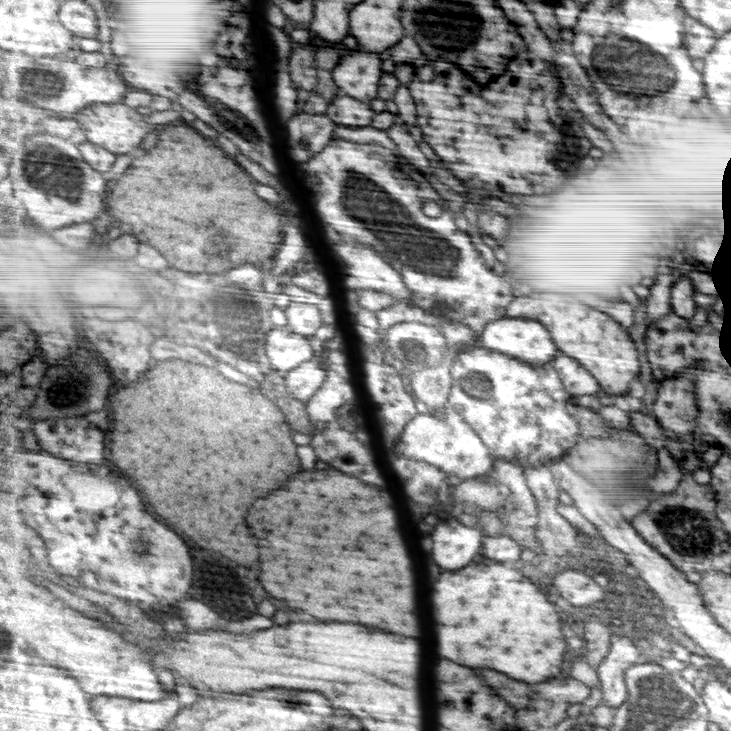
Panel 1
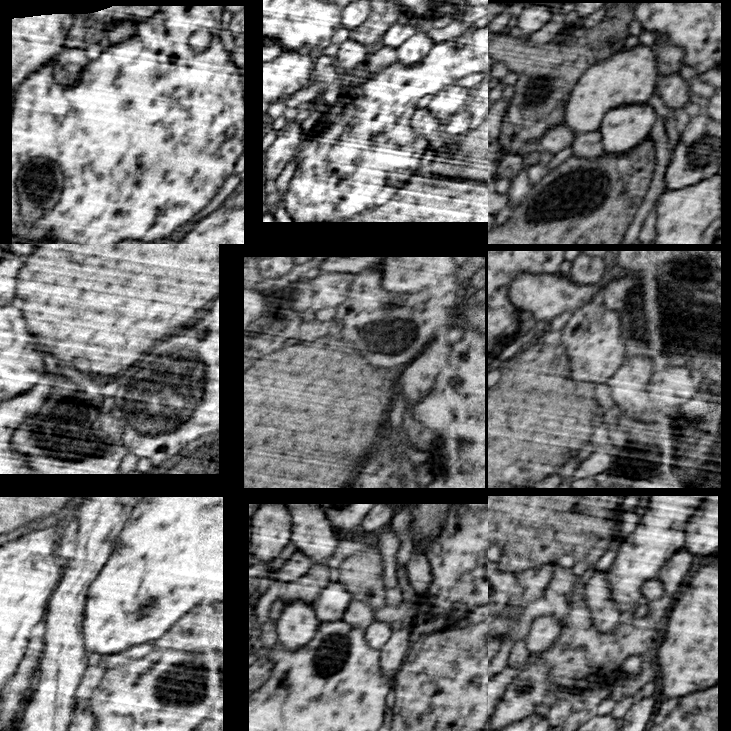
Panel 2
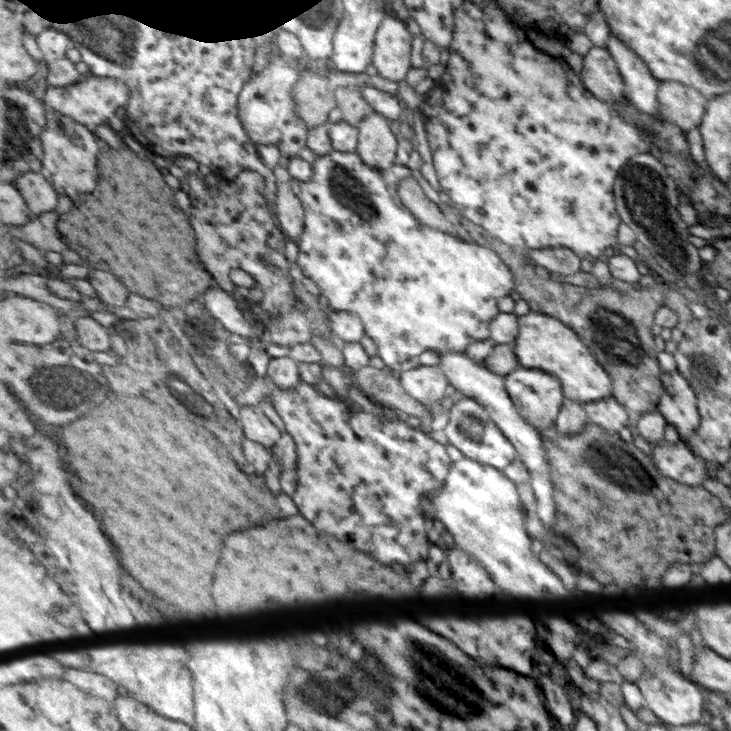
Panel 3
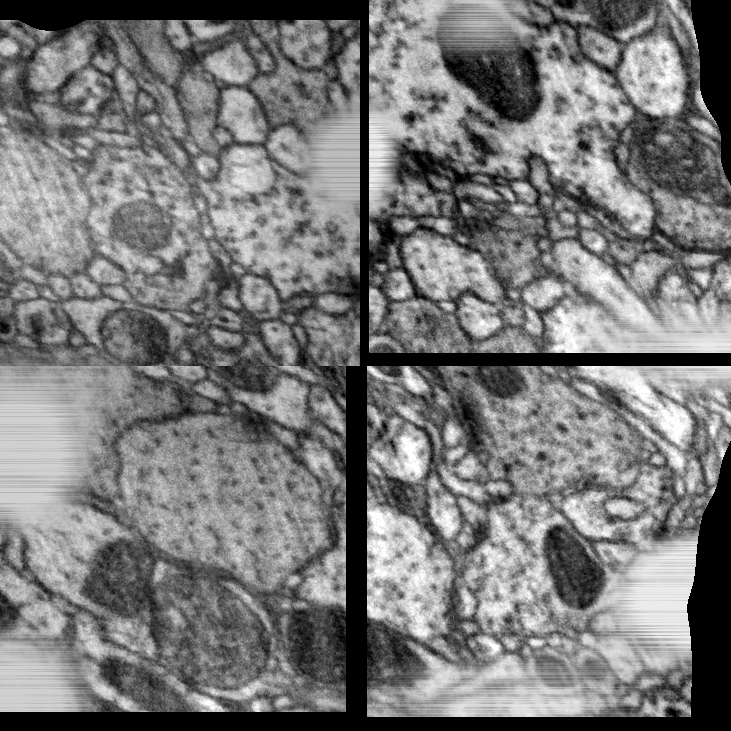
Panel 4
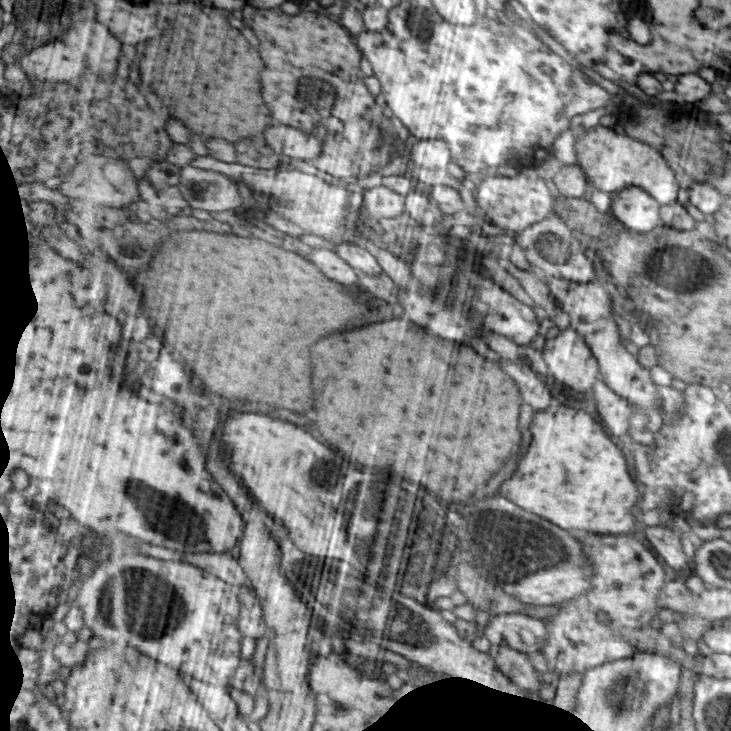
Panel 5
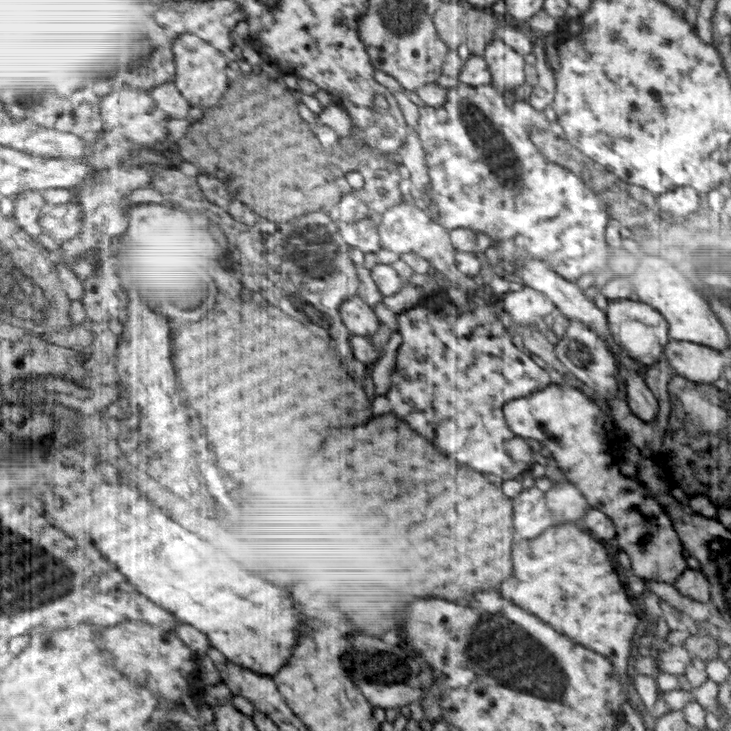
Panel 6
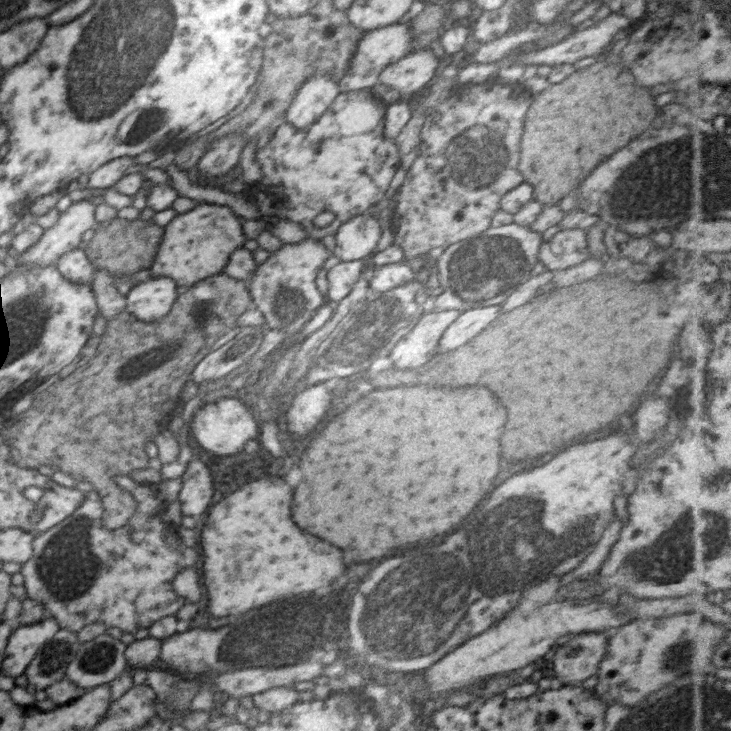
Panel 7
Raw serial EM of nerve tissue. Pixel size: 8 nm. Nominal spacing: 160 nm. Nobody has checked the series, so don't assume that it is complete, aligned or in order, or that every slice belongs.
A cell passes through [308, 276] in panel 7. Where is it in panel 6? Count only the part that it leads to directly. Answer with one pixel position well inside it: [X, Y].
[528, 307]

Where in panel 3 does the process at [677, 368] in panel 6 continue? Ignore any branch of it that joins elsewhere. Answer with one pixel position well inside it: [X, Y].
[612, 416]

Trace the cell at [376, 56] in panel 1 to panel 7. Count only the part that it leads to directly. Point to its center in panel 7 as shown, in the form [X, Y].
[310, 99]

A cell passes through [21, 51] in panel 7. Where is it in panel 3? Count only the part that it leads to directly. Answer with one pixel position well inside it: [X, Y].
[683, 107]

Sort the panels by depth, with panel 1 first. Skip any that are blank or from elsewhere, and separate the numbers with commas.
1, 6, 3, 2, 5, 4, 7

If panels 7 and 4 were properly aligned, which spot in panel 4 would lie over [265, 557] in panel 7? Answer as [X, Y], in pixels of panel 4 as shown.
[376, 579]

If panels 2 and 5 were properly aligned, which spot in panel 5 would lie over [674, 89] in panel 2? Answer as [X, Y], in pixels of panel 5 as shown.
[579, 179]

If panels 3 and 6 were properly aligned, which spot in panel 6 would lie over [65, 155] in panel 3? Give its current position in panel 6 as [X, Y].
[189, 67]

